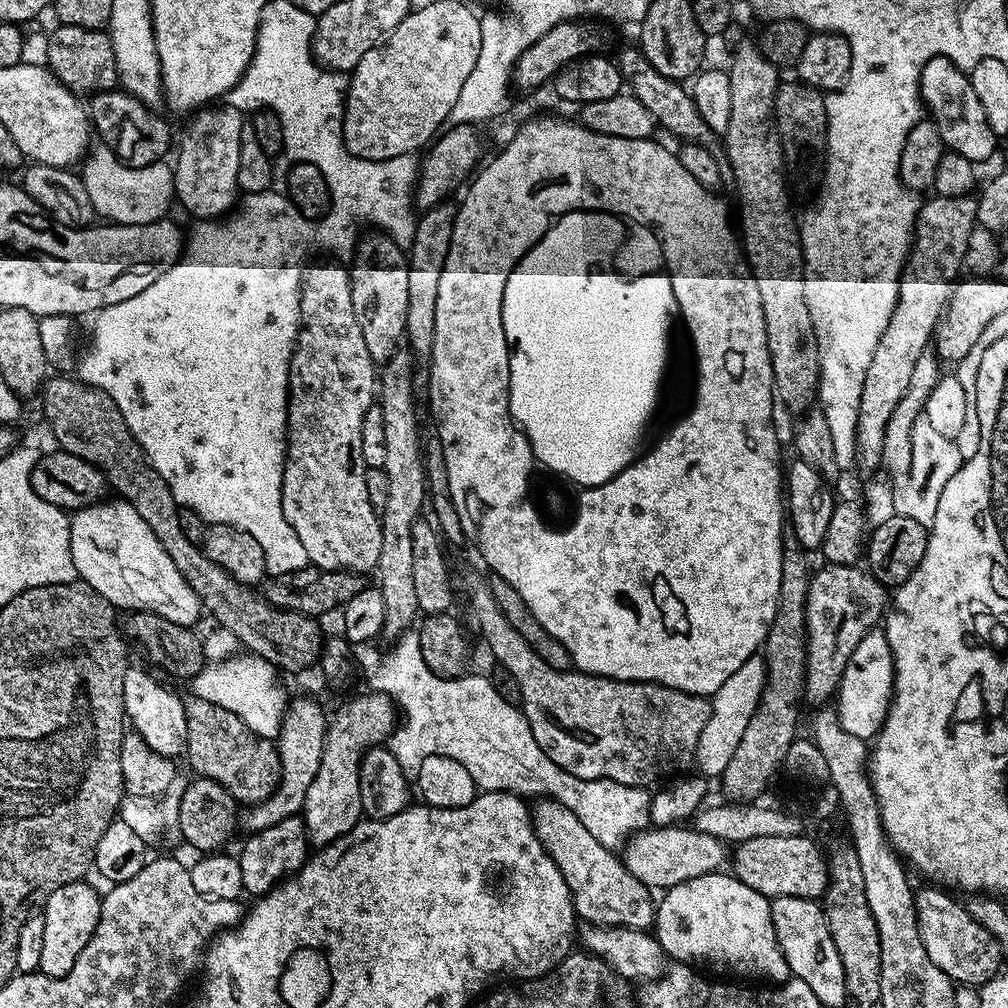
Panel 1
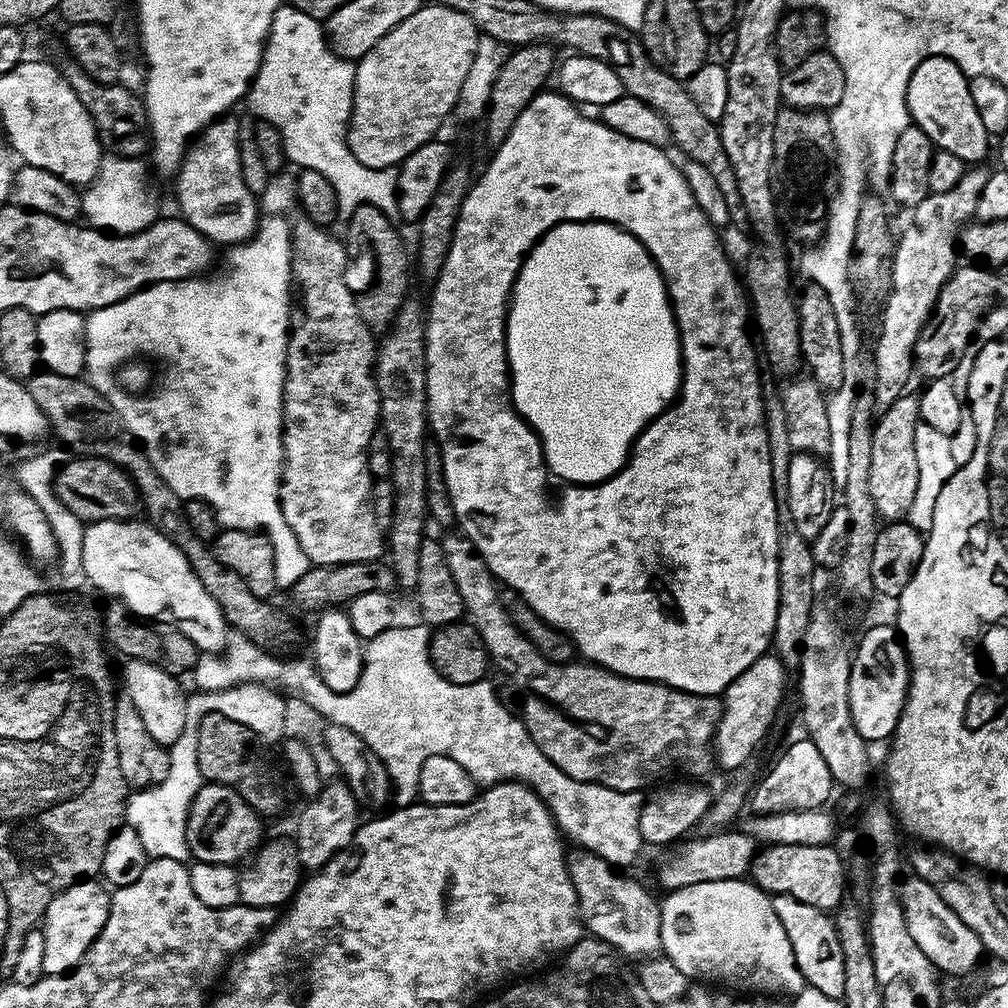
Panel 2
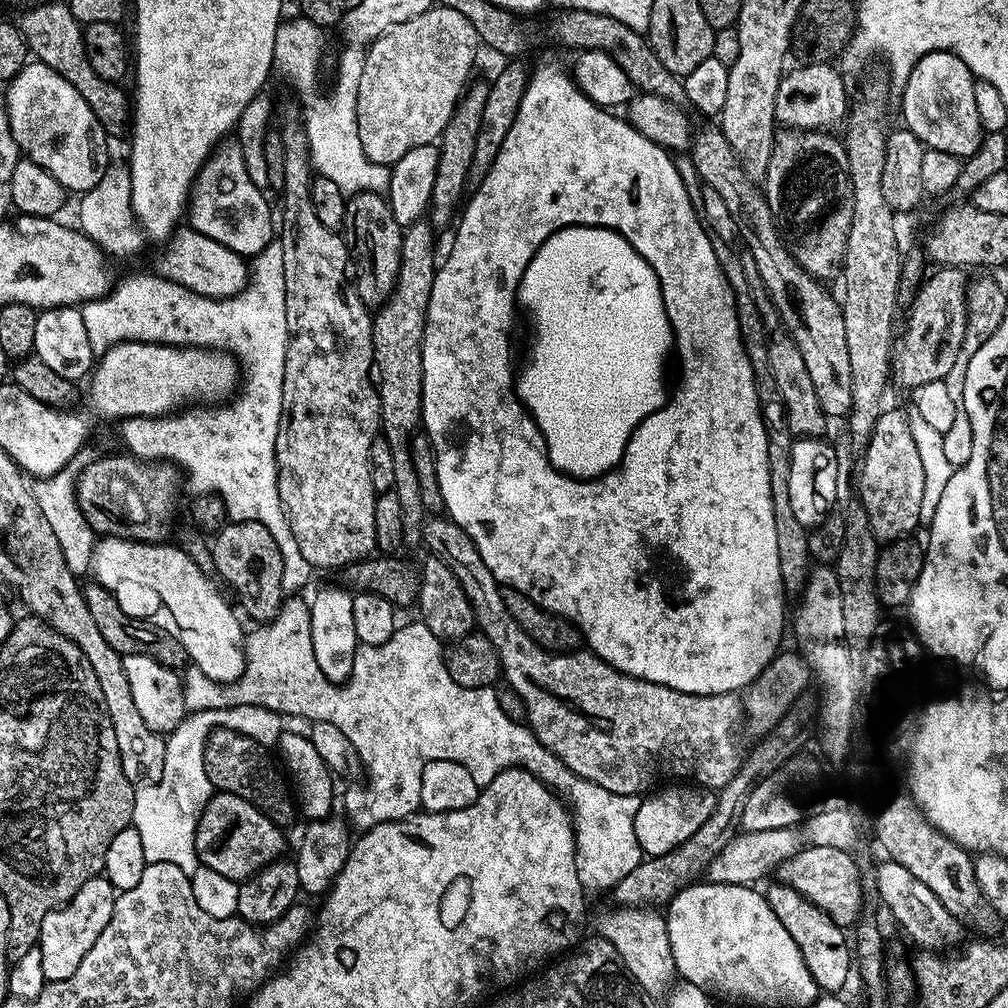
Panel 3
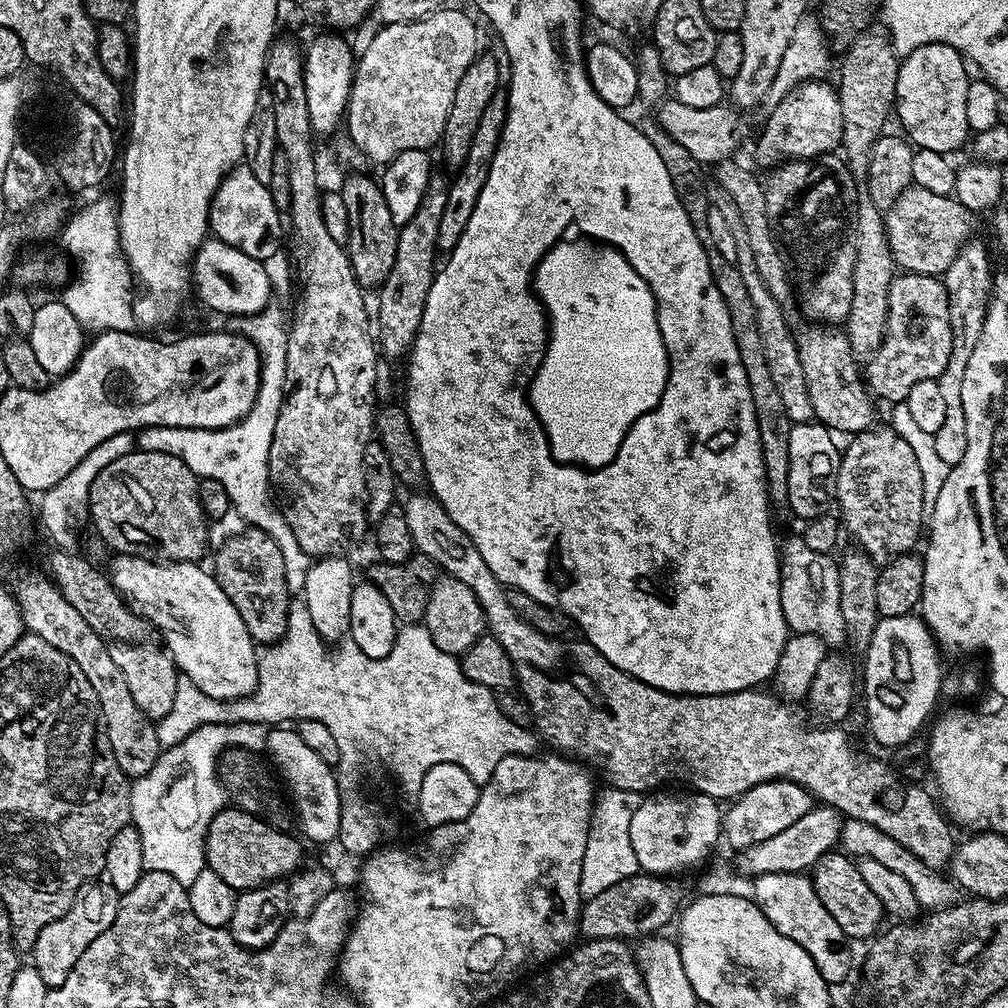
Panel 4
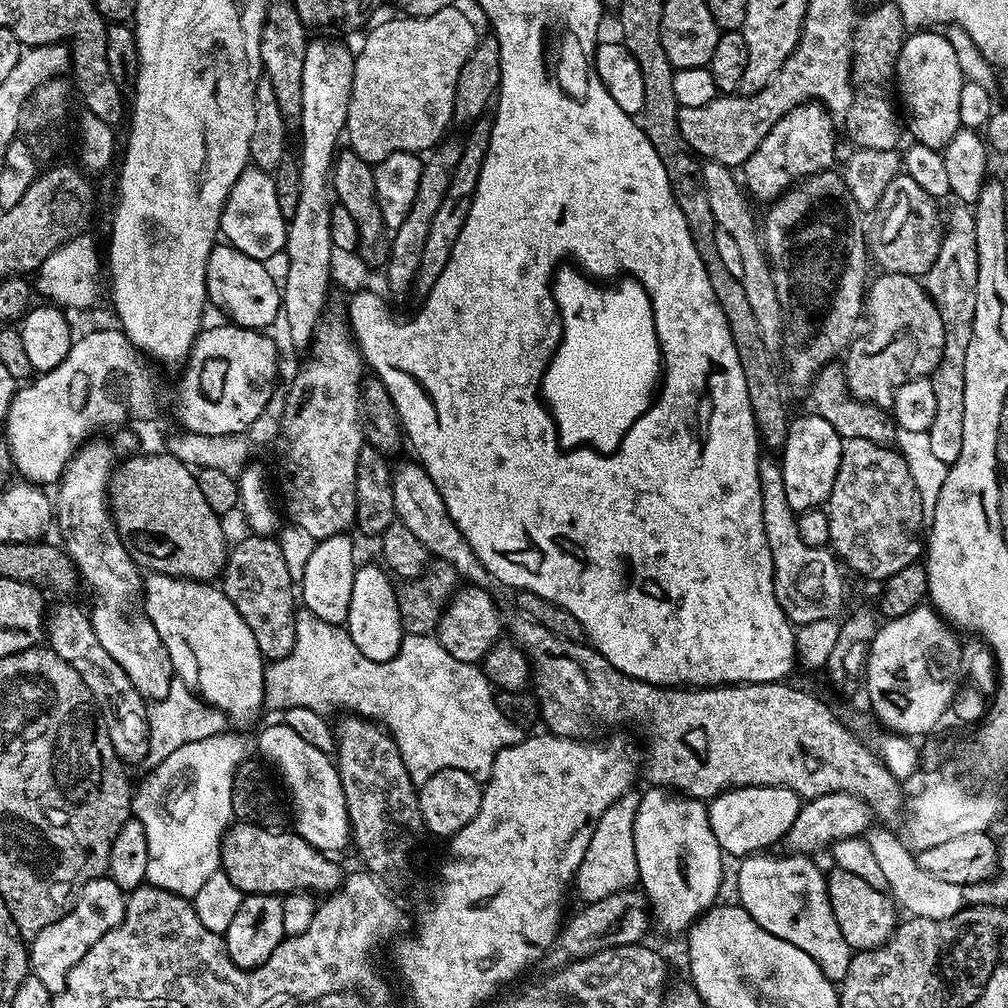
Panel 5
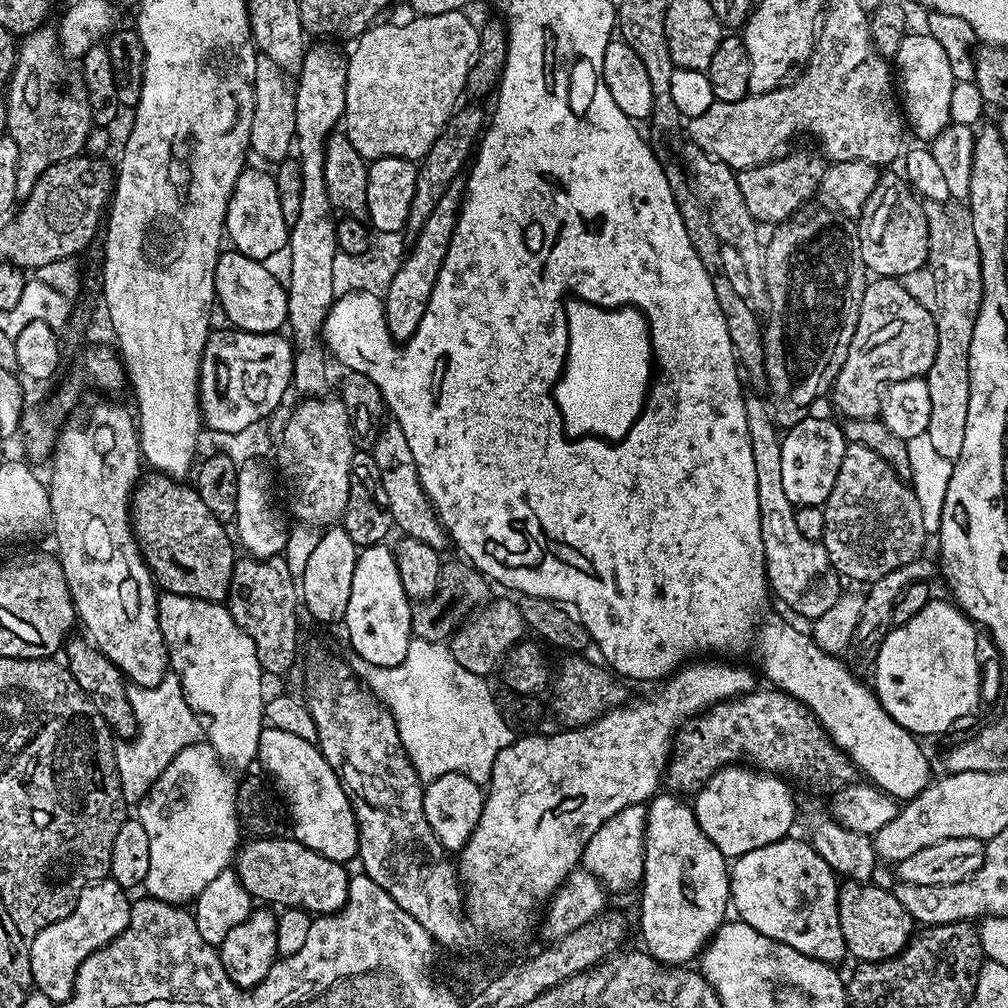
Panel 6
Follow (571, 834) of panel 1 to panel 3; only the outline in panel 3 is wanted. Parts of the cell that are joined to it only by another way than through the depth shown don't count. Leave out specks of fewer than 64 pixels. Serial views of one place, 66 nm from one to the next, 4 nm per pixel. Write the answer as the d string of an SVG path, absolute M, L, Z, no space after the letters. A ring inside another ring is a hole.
M616 906L613 909L613 912L608 912L601 918L599 935L605 936L614 946L614 950L618 950L620 961L638 982L638 986L642 986L644 992L653 998L663 997L673 987L678 976L674 954L670 950L667 919L661 913L660 916L656 913L659 911L648 906L642 908Z

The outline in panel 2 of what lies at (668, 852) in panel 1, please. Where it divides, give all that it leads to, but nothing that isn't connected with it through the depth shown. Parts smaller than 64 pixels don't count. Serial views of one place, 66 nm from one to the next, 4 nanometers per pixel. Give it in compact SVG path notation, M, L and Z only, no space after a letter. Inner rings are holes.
M725 830L710 837L697 835L695 838L685 839L676 847L671 849L673 852L660 864L660 884L664 890L694 886L698 882L722 882L747 877L752 859L758 851L757 842L739 830Z

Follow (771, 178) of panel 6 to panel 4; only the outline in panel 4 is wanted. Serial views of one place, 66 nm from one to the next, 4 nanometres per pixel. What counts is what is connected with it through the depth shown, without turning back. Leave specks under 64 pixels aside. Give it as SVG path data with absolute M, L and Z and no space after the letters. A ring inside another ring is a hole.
M823 79L808 80L791 88L782 99L775 101L772 113L760 132L760 141L756 144L756 160L765 170L771 169L774 162L787 162L789 160L814 160L818 156L827 156L835 153L843 142L842 103L839 102L837 89L831 84L824 84Z

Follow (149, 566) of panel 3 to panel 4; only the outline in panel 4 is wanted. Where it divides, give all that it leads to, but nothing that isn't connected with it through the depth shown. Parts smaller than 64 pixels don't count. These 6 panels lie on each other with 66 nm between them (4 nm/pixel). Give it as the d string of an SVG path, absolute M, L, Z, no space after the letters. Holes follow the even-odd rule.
M117 555L112 564L110 579L112 587L124 597L132 611L145 616L162 633L163 643L170 653L172 661L183 675L188 676L210 698L219 700L238 700L248 696L256 689L258 682L258 645L246 630L242 614L234 610L234 602L226 598L222 586L218 586L215 575L196 562L177 560L175 562L157 562L141 556Z

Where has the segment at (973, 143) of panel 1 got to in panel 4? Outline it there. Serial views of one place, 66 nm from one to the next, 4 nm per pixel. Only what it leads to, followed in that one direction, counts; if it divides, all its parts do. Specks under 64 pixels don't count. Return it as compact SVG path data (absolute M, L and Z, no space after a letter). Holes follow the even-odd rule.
M927 43L916 47L900 63L894 112L904 129L905 137L916 147L951 155L967 145L971 128L966 117L966 91L970 86L967 63L956 48L944 43Z

